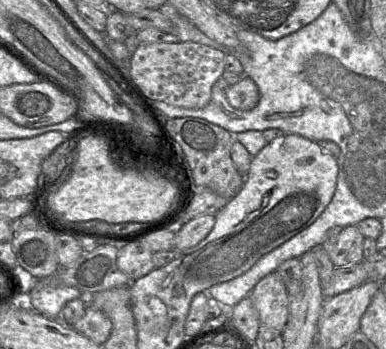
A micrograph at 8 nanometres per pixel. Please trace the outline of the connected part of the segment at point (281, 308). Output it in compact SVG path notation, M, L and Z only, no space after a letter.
M275 271L262 278L250 292L249 296L257 310L260 325L282 333L289 317L289 294L278 273Z

